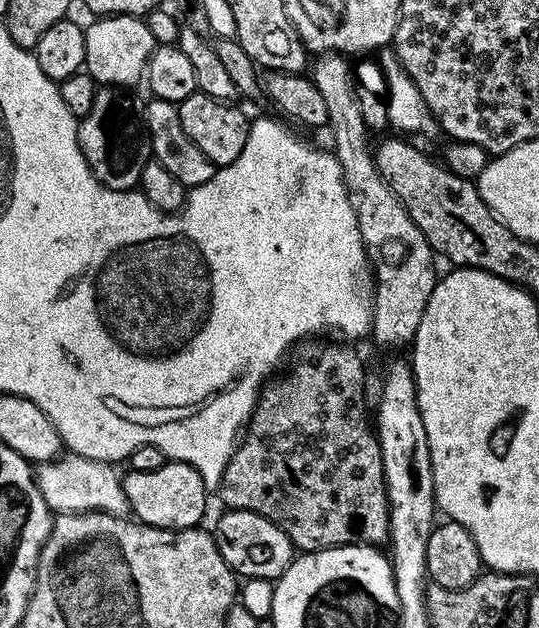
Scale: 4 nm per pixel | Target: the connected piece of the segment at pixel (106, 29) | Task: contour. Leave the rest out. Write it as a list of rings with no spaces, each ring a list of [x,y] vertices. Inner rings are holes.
[[[102,16],[85,28],[85,67],[98,85],[130,86],[142,83],[154,50],[151,30],[139,16]]]

